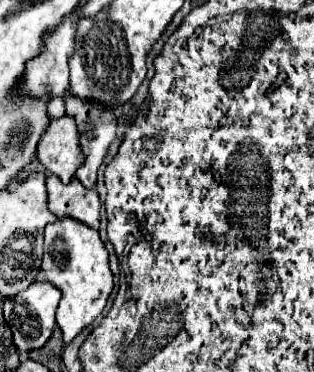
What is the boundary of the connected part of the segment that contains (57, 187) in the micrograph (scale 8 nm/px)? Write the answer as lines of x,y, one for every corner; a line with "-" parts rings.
55,175
47,177
47,205
57,217
73,217
93,229
99,229
99,195
87,189
79,179
61,183

